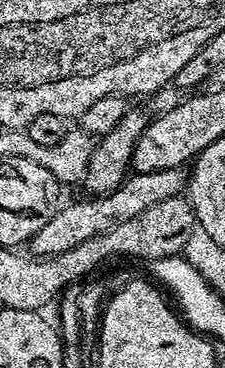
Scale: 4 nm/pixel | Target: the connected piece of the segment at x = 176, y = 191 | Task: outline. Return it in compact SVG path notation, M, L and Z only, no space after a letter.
M182 168L161 169L159 172L139 172L133 173L126 178L120 187L110 191L107 195L98 197L85 197L82 203L69 203L62 206L35 233L31 240L32 254L37 257L56 257L62 255L69 249L78 246L81 241L95 237L113 230L117 225L123 224L131 217L136 217L143 213L145 209L158 205L161 201L168 198L180 196L187 187L187 175Z

